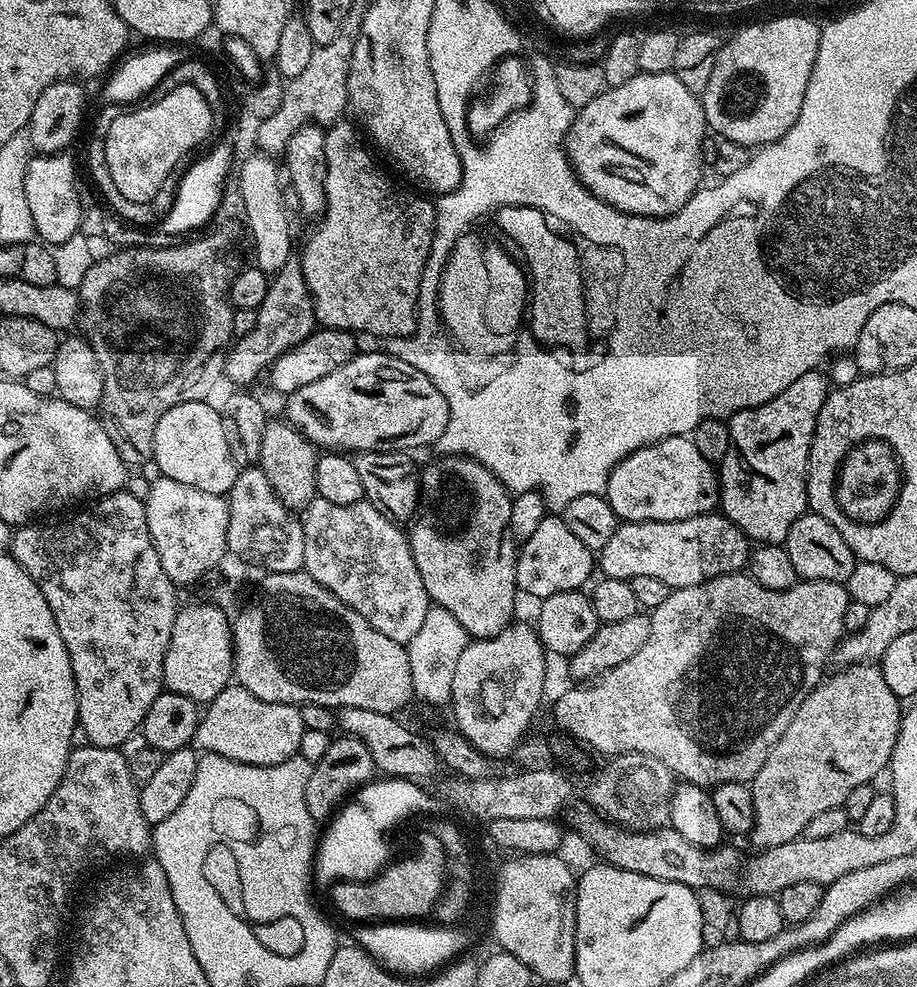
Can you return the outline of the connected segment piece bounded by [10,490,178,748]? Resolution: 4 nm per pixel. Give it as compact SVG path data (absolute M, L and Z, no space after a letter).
M125 490L112 492L108 496L101 496L91 505L89 512L80 512L61 524L40 524L44 522L29 522L19 525L12 534L12 547L10 554L30 574L30 578L42 590L46 602L50 606L50 614L54 614L54 622L58 626L58 634L62 634L62 642L72 659L72 673L76 683L76 719L79 731L89 745L93 748L120 748L131 738L137 735L138 729L143 725L146 718L146 710L154 703L154 698L164 688L164 659L170 642L170 634L174 630L174 618L178 611L176 604L177 585L173 584L171 578L162 570L162 562L158 558L158 550L150 538L150 530L146 522L146 510L144 501L134 498L133 494Z

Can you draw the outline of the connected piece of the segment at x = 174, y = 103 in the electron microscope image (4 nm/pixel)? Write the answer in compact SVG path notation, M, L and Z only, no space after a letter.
M186 85L178 86L176 90L170 90L170 94L167 95L166 98L159 99L159 101L155 103L154 106L146 106L145 108L136 106L131 110L133 110L133 112L130 112L130 110L124 110L121 116L115 118L115 120L112 121L109 126L109 132L104 137L106 164L110 170L110 177L112 177L118 186L118 194L122 194L122 198L126 198L130 202L138 202L139 204L149 205L152 198L161 195L161 193L165 191L164 183L166 183L167 180L171 178L172 171L174 171L175 168L180 164L180 159L182 159L183 156L187 154L187 152L194 151L195 148L207 138L207 136L210 136L210 133L212 132L211 108L207 105L207 102L203 98L202 94L200 94L198 90L194 88L194 86Z

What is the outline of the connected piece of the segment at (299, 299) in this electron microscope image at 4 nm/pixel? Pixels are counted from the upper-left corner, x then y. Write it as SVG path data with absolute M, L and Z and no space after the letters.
M291 258L271 277L266 298L262 298L262 306L256 309L254 330L231 345L222 369L223 375L232 386L252 386L248 384L254 383L259 376L261 379L278 357L298 346L298 342L305 340L317 327L316 309L308 293L300 261Z

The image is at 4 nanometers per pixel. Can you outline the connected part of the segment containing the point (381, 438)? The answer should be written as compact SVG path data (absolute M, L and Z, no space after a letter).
M387 350L363 352L361 351L359 354L353 356L350 362L346 362L346 366L338 366L338 370L334 370L334 374L326 374L326 378L318 378L318 382L310 382L310 386L302 386L302 390L291 393L287 397L288 413L286 413L286 419L288 423L293 424L311 444L316 445L317 449L331 450L341 454L402 452L413 450L412 448L424 448L427 444L428 447L435 445L436 440L442 438L442 430L446 430L446 422L448 421L446 398L442 398L438 386L434 386L434 382L430 382L430 378L426 378L426 374L422 374L422 370L414 370L414 366L410 366L410 362L402 362L402 358L394 358Z

